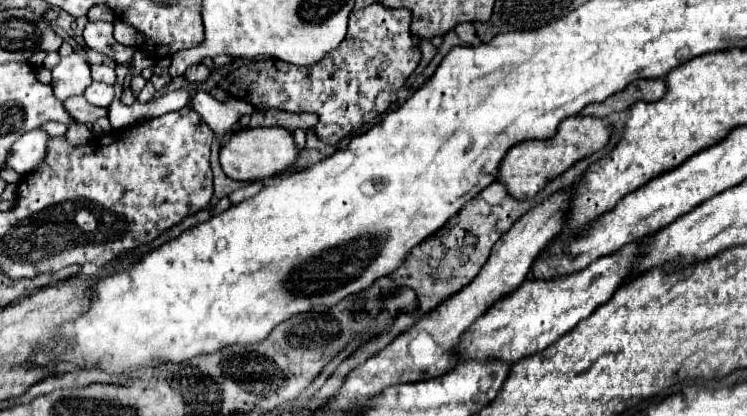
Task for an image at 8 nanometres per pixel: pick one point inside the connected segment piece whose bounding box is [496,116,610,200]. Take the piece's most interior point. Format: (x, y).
(529, 166)

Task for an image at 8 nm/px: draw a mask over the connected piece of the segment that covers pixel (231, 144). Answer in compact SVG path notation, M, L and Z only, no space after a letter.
M280 126L272 128L248 128L234 132L222 146L220 150L220 164L222 170L232 178L232 180L244 180L244 182L254 182L254 180L264 180L272 178L276 174L282 174L290 170L300 156L300 150L296 148L294 136L288 130L282 130Z

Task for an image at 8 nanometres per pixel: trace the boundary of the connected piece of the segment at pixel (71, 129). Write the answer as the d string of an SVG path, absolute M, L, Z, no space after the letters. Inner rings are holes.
M72 122L68 126L68 132L66 132L66 140L72 144L72 146L82 146L82 142L88 142L92 138L92 132L84 126L84 124L76 124Z

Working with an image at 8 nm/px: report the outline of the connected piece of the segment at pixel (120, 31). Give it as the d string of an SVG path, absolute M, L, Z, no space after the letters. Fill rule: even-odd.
M114 22L114 38L116 42L124 44L124 46L134 46L138 48L138 42L142 42L142 38L138 38L138 34L134 34L132 26L126 26L124 22Z

